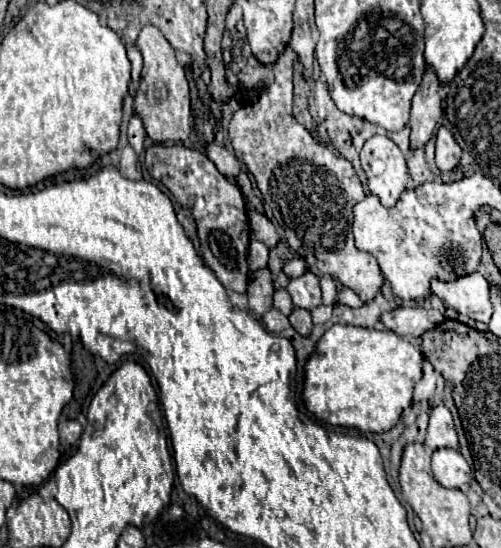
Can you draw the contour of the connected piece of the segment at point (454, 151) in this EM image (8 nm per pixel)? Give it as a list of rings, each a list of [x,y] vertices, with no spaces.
[[[445,126],[439,128],[437,132],[437,152],[435,152],[435,162],[439,166],[441,172],[445,172],[445,168],[453,170],[461,160],[461,148],[455,142],[451,130],[447,130]]]

